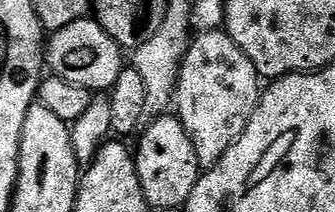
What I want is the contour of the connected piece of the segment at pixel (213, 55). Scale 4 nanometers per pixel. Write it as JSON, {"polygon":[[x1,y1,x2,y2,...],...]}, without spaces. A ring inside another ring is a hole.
{"polygon":[[201,31,191,36,176,76,174,111,194,145,201,168,213,167,242,137,261,94,262,76,254,69,254,61,238,49,227,31]]}

